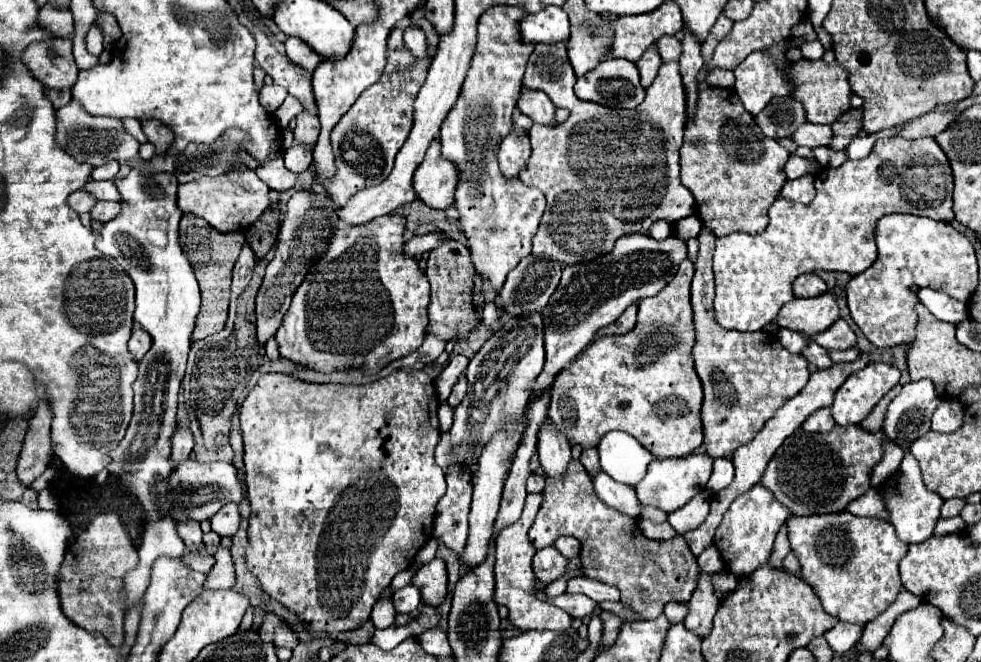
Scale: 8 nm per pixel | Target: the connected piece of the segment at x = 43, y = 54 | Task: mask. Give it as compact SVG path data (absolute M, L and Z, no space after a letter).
M49 40L41 44L31 44L23 52L25 66L33 72L33 76L51 90L69 90L77 82L77 66L71 54L71 42Z

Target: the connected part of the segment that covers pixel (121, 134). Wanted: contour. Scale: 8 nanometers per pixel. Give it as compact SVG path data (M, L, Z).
M71 100L67 106L57 110L55 116L57 116L57 144L63 146L63 150L71 154L77 162L85 162L95 168L105 164L111 158L123 162L139 154L139 142L123 130L121 120L91 116L75 100Z

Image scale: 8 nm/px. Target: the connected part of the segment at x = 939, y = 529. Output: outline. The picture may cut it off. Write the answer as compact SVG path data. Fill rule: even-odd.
M959 516L953 518L939 518L937 526L935 526L935 534L937 536L947 536L947 534L957 534L965 528L965 522Z

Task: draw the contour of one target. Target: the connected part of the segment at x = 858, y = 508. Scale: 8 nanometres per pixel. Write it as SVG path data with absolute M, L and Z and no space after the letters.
M871 488L867 494L859 496L855 502L851 502L847 506L847 510L855 516L871 516L871 518L885 518L887 520L885 504L875 488Z

